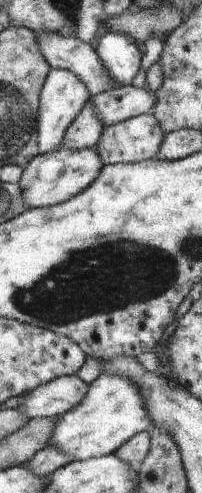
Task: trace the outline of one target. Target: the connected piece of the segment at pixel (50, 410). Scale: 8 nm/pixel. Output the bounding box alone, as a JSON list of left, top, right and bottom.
[19,375,89,418]

